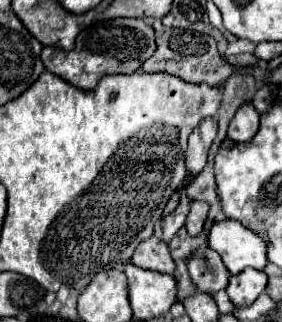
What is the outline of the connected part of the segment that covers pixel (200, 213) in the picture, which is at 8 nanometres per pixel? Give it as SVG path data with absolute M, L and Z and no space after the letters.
M195 200L191 204L191 212L189 212L187 224L185 224L185 228L187 228L187 232L191 236L199 236L201 234L203 226L205 226L205 220L207 220L207 214L209 214L209 204L207 202Z

